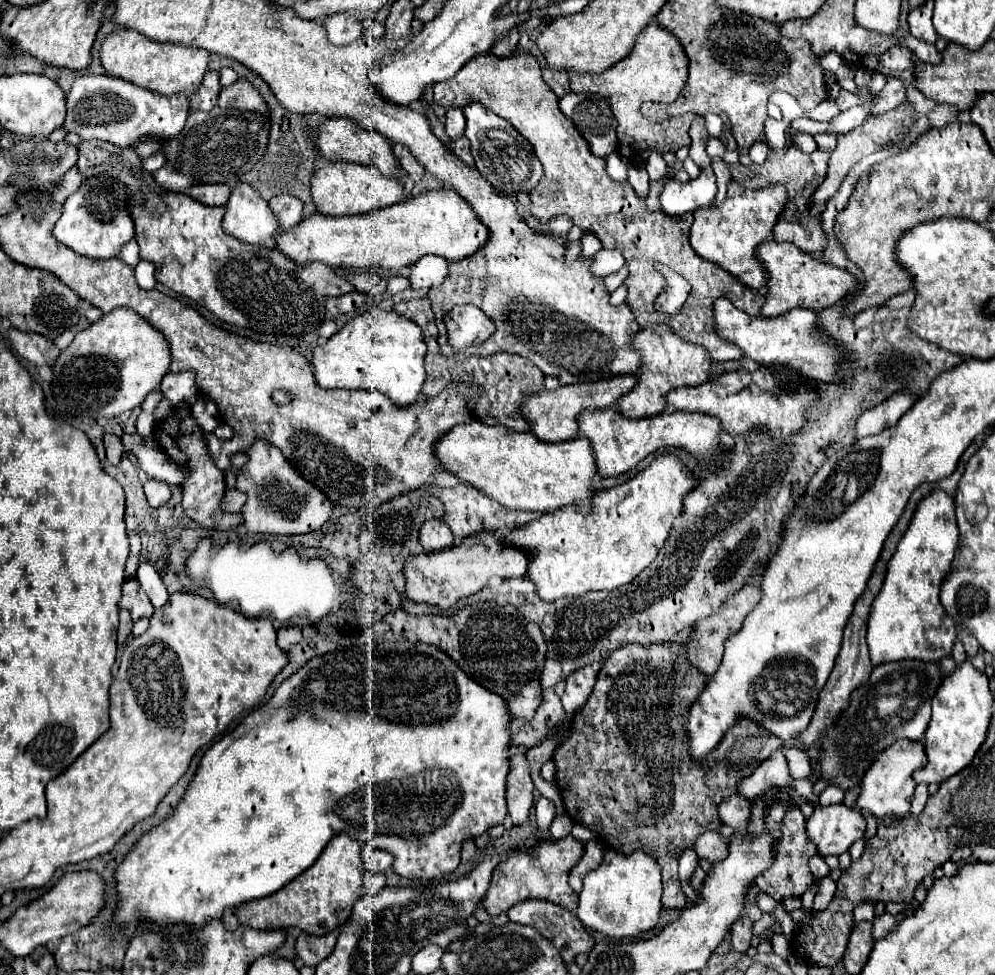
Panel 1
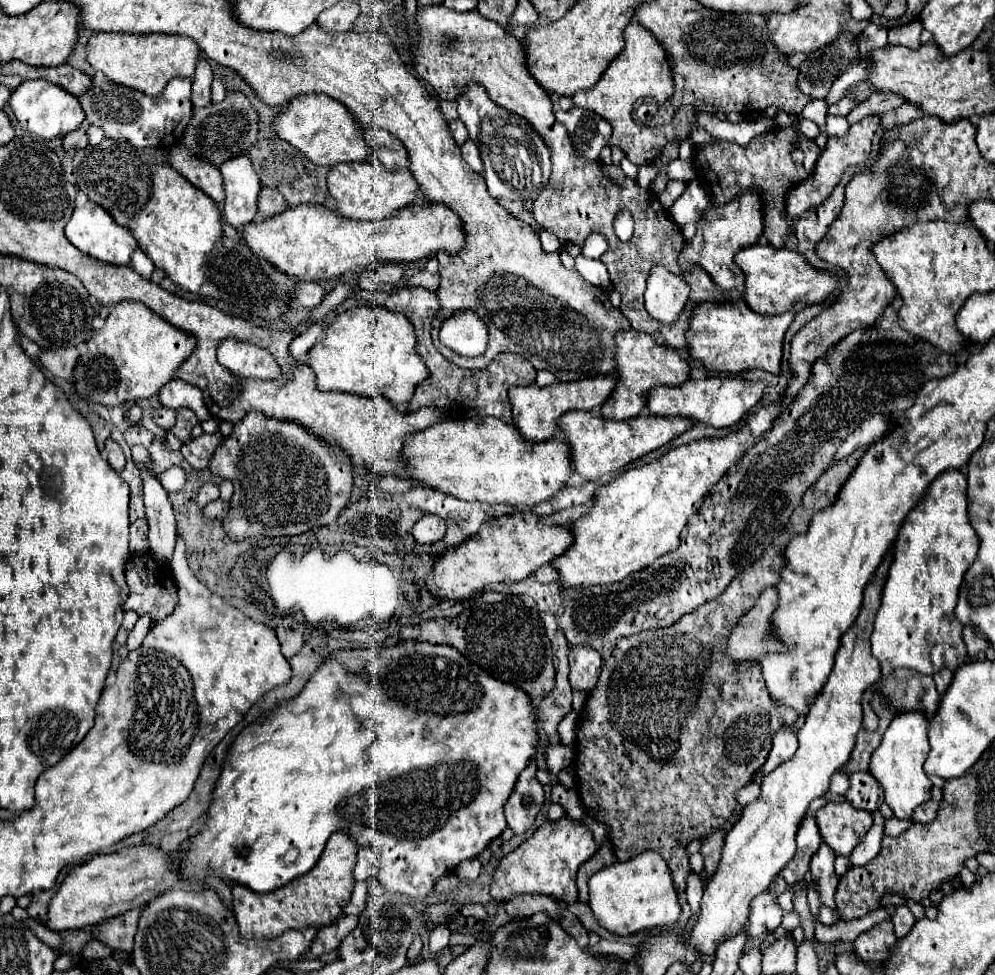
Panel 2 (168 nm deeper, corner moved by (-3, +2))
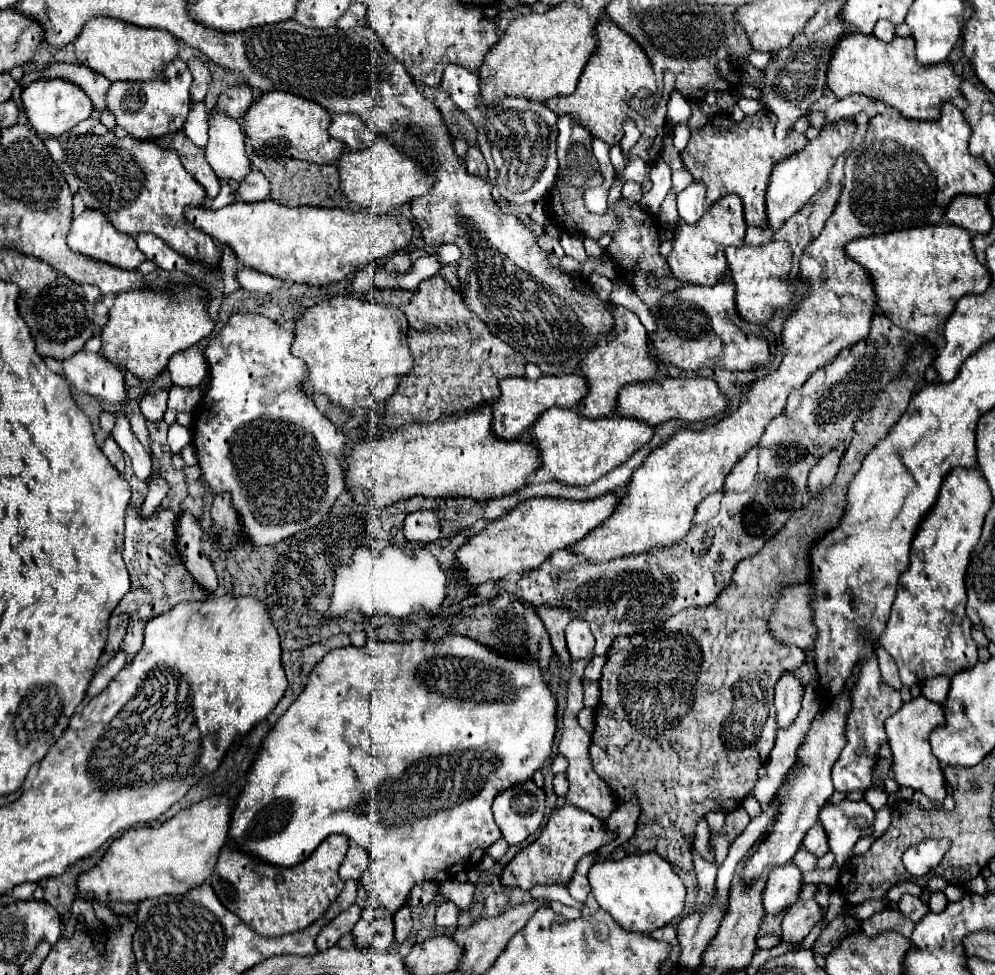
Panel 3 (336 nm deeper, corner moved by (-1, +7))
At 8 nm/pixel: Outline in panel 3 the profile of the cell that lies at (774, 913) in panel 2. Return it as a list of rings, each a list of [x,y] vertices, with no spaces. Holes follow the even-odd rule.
[[[793,864],[787,868],[775,868],[767,878],[763,890],[763,908],[765,916],[777,916],[799,900],[801,892],[801,872]]]

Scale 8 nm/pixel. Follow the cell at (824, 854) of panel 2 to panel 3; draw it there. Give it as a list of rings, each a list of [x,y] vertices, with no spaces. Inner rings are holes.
[[[817,822],[805,836],[803,840],[803,846],[815,856],[815,858],[823,858],[827,852],[829,852],[829,846],[827,846],[827,836],[823,832],[823,826]]]

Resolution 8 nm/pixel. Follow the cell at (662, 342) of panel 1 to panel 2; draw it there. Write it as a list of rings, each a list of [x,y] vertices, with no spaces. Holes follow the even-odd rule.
[[[619,331],[615,335],[615,389],[601,405],[601,417],[605,419],[631,419],[641,413],[647,401],[647,391],[655,385],[681,385],[689,379],[689,365],[679,353],[659,347],[651,335],[639,331]]]

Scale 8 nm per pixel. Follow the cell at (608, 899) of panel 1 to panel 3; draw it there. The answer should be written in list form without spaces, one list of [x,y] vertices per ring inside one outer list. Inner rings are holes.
[[[657,852],[631,854],[623,860],[607,858],[603,862],[595,862],[589,870],[589,884],[599,908],[609,912],[627,932],[653,932],[679,918],[683,912],[685,886],[675,868]]]

